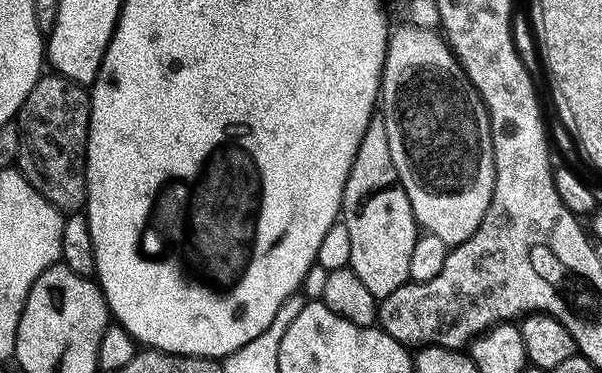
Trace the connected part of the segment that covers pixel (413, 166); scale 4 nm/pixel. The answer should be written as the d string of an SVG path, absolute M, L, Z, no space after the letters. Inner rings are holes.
M401 25L390 32L389 50L385 52L385 66L381 72L379 115L387 123L387 143L391 143L391 159L395 159L395 171L399 175L403 191L407 191L407 199L411 203L411 211L418 226L424 232L434 233L439 239L443 239L445 245L452 247L471 239L471 235L475 235L479 223L485 218L485 212L491 203L491 195L495 191L495 155L491 147L491 123L485 104L481 101L481 94L469 82L465 69L457 62L457 57L450 49L448 41L436 28L434 29L428 29L425 25Z

